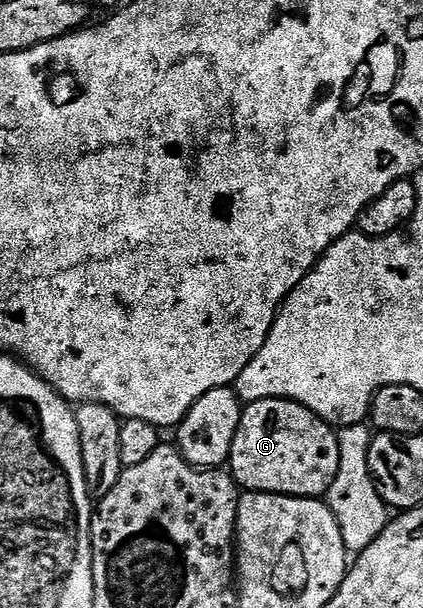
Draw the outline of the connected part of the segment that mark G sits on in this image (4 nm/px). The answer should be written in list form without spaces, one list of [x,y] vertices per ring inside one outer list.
[[[269,397],[249,402],[243,408],[228,462],[230,476],[243,490],[322,499],[332,487],[338,467],[340,443],[335,426],[321,421],[308,407]]]

